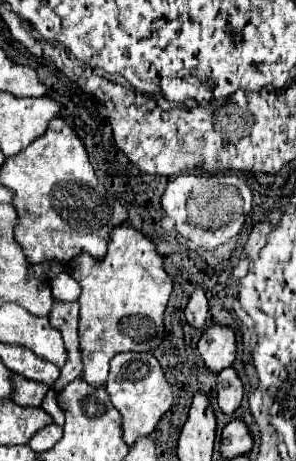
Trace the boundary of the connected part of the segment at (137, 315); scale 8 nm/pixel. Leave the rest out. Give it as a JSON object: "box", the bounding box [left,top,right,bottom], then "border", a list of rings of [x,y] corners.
{"box":[66,227,172,385],"border":[[[114,227],[108,241],[108,253],[102,261],[94,259],[88,253],[80,253],[74,257],[66,271],[80,283],[82,295],[78,299],[80,303],[80,323],[78,323],[78,335],[80,335],[80,353],[84,371],[82,377],[90,385],[104,385],[108,377],[108,363],[110,359],[120,351],[154,351],[162,337],[164,337],[164,307],[170,297],[172,281],[164,271],[162,257],[158,255],[156,247],[138,231],[132,227]]]}

